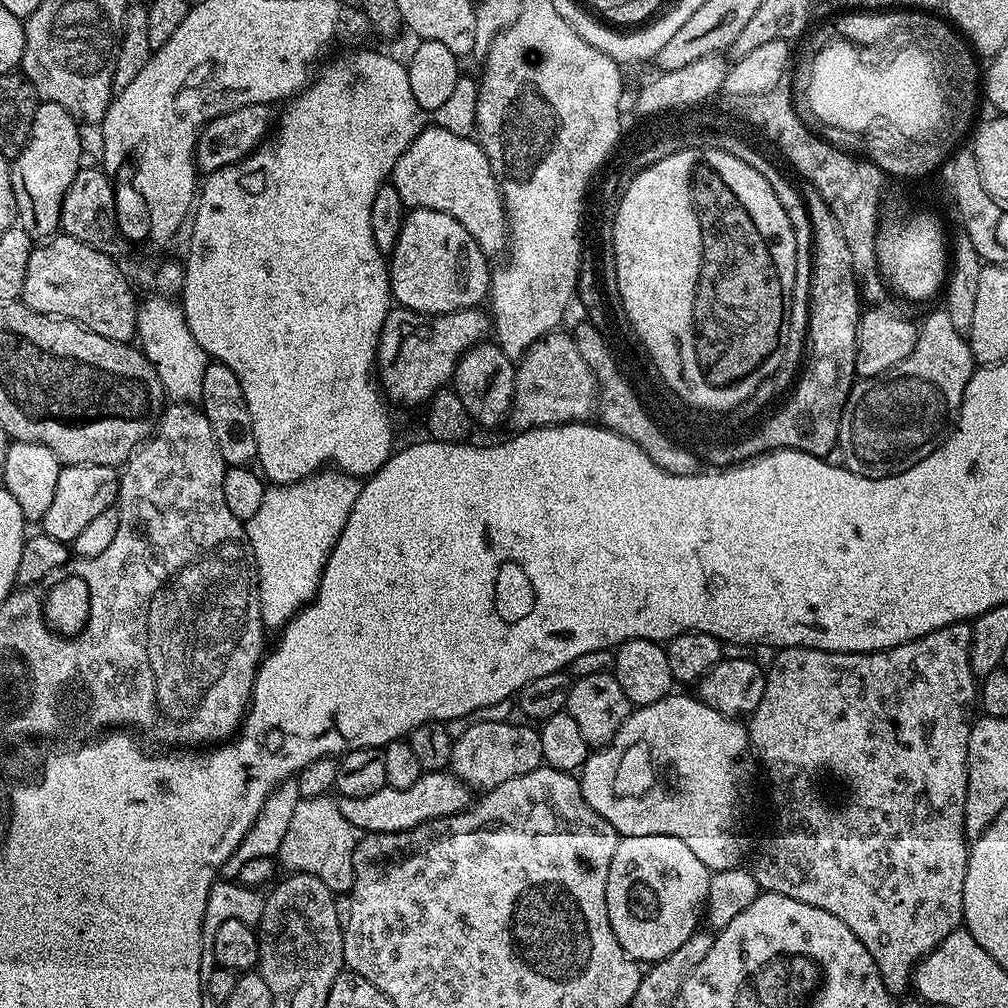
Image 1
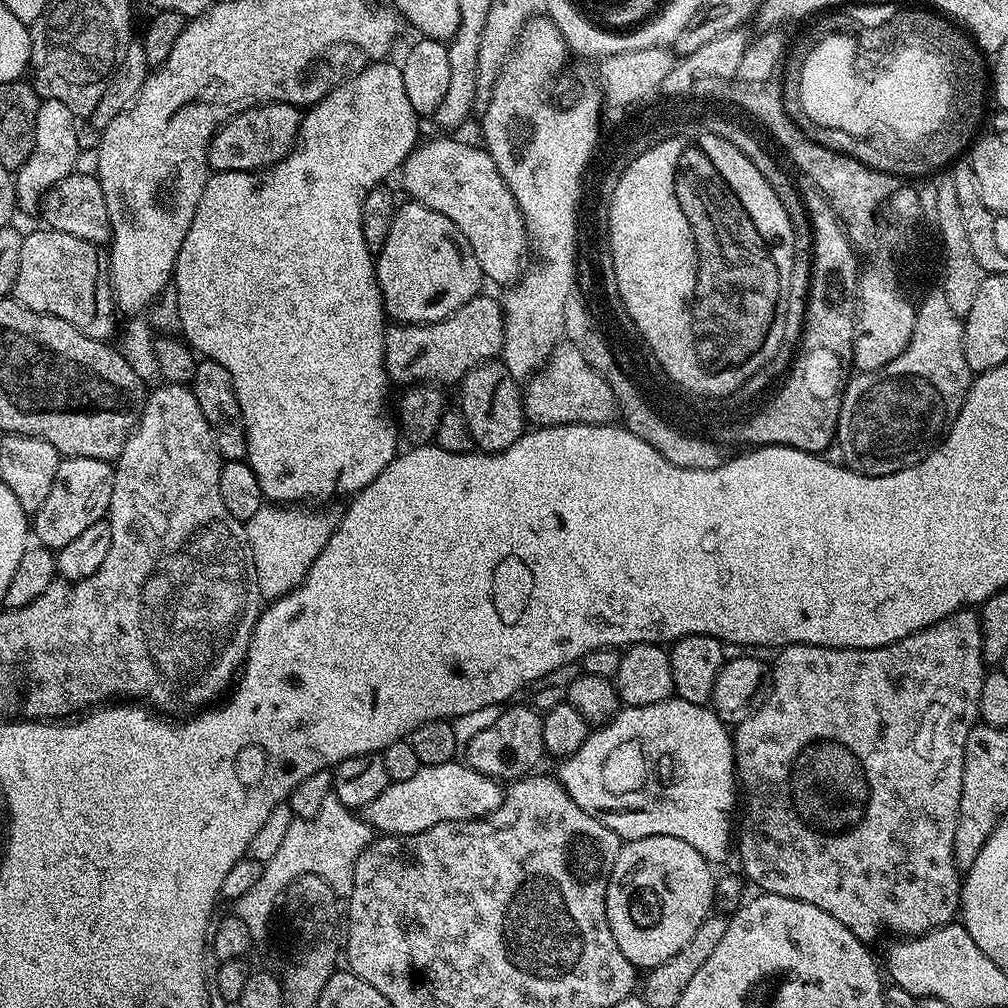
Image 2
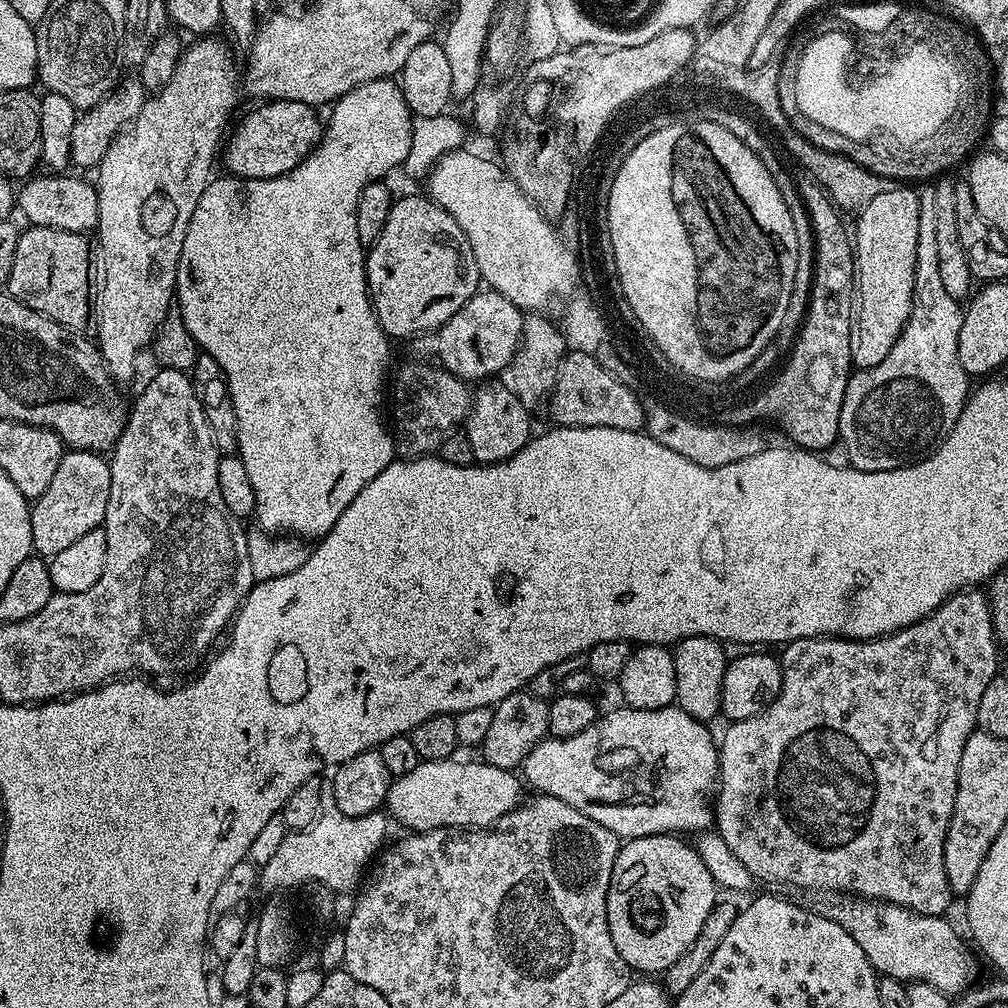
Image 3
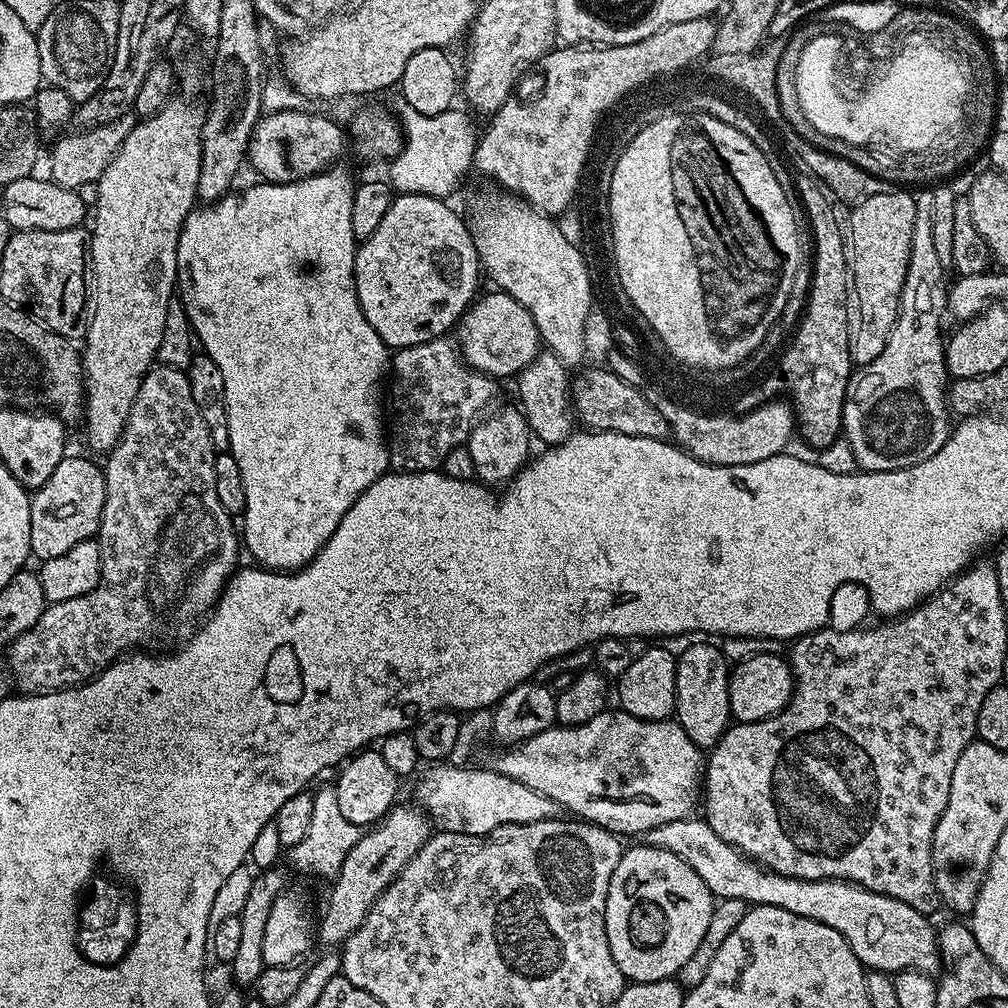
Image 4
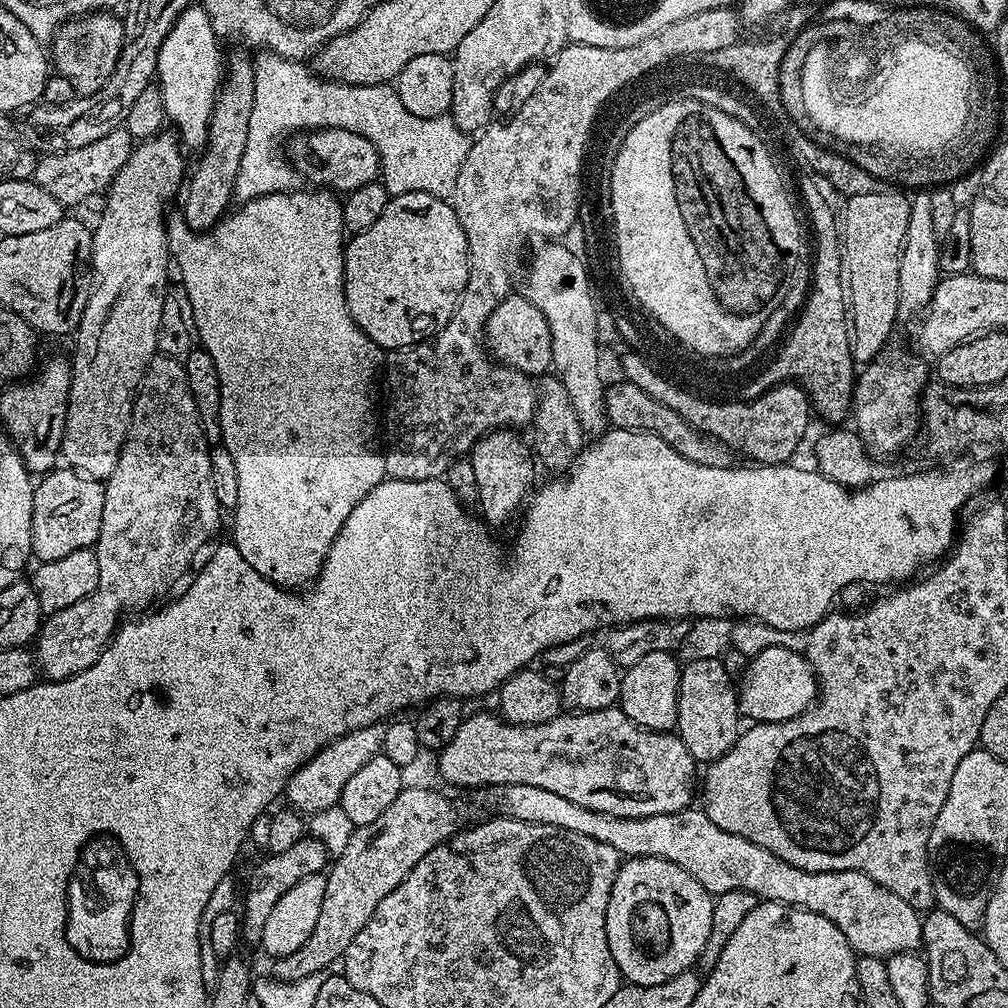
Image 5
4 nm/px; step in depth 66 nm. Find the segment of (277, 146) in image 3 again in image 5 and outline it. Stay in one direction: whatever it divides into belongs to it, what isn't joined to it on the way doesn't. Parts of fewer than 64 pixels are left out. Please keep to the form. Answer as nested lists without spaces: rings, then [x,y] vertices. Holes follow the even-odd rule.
[[[318,128],[295,133],[287,141],[286,156],[303,179],[305,176],[316,183],[313,185],[323,186],[336,194],[347,194],[358,190],[358,186],[377,183],[382,172],[382,161],[375,146],[362,138],[362,134],[341,128]]]

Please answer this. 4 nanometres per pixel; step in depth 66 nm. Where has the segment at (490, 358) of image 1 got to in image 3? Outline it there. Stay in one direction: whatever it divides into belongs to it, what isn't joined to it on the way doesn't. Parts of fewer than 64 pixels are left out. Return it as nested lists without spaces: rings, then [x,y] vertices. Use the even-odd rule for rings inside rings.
[[[489,378],[472,392],[472,406],[466,421],[466,431],[470,446],[474,446],[474,458],[477,464],[503,464],[518,450],[525,448],[533,439],[533,413],[521,402],[507,383],[499,384],[496,378]]]

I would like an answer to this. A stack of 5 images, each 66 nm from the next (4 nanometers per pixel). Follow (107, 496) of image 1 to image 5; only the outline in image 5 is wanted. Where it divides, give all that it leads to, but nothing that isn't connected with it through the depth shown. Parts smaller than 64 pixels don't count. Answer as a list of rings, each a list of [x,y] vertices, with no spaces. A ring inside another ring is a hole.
[[[57,466],[51,472],[41,475],[32,490],[32,556],[43,562],[54,558],[66,558],[74,550],[92,548],[102,530],[102,506],[104,505],[104,484],[91,480],[83,472],[67,466]]]

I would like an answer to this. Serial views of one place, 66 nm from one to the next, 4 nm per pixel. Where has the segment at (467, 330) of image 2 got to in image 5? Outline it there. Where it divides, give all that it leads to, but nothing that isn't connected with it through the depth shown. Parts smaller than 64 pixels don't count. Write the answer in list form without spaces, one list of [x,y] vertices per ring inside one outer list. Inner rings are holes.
[[[510,294],[494,309],[484,323],[484,342],[491,359],[527,376],[540,378],[552,368],[552,339],[546,314],[523,294]]]

